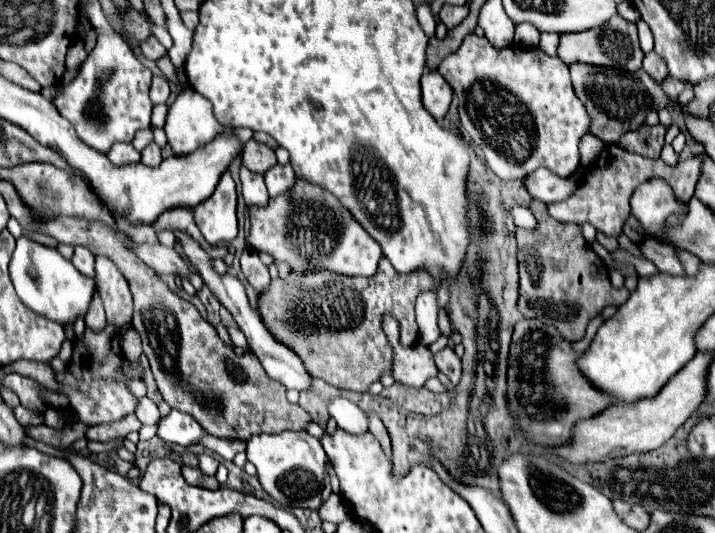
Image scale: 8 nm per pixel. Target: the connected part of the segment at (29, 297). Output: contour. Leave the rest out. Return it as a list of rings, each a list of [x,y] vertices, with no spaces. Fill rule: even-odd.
[[[20,236],[16,240],[16,250],[10,260],[10,278],[16,294],[28,308],[34,308],[34,312],[60,324],[74,322],[78,316],[84,316],[96,288],[94,278],[82,276],[56,248],[42,246],[28,236]]]

